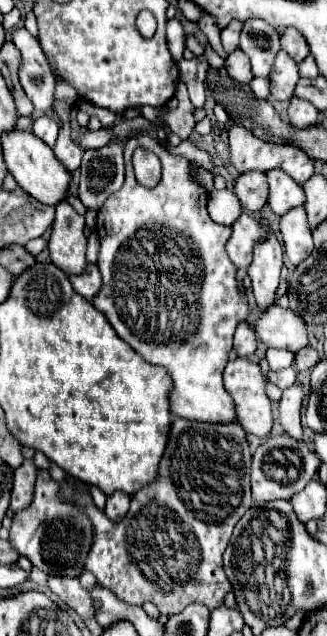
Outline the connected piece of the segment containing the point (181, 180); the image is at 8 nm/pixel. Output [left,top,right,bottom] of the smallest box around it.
[93,134,247,424]

